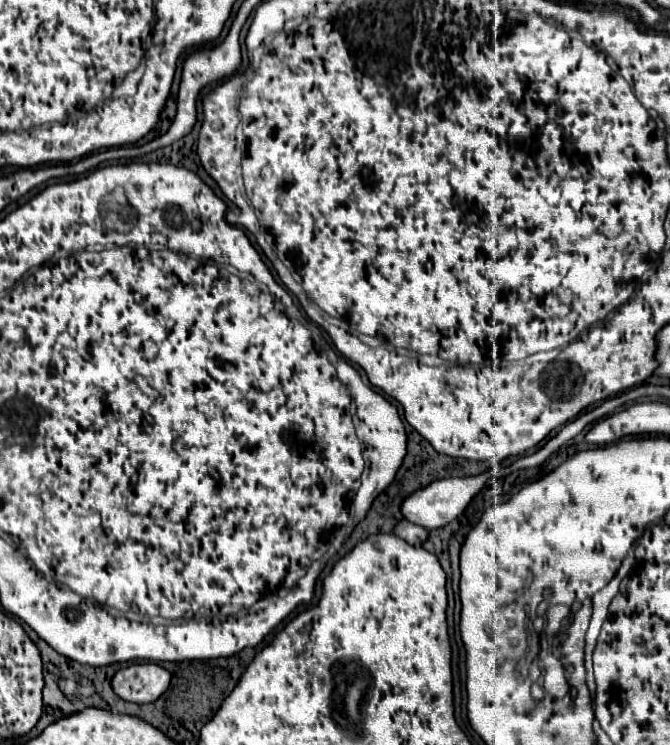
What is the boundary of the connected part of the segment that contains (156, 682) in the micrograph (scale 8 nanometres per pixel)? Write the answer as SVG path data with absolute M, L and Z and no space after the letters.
M153 662L131 664L113 676L115 694L137 704L147 704L159 698L167 690L167 684L171 684L171 674Z

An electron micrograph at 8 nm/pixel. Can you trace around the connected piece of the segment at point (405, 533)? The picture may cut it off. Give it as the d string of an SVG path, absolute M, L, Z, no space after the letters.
M401 520L401 522L395 526L395 534L397 534L399 538L403 538L405 542L415 544L415 546L423 546L423 542L429 538L429 530L427 530L427 528L417 526L417 524L411 524L409 520Z

